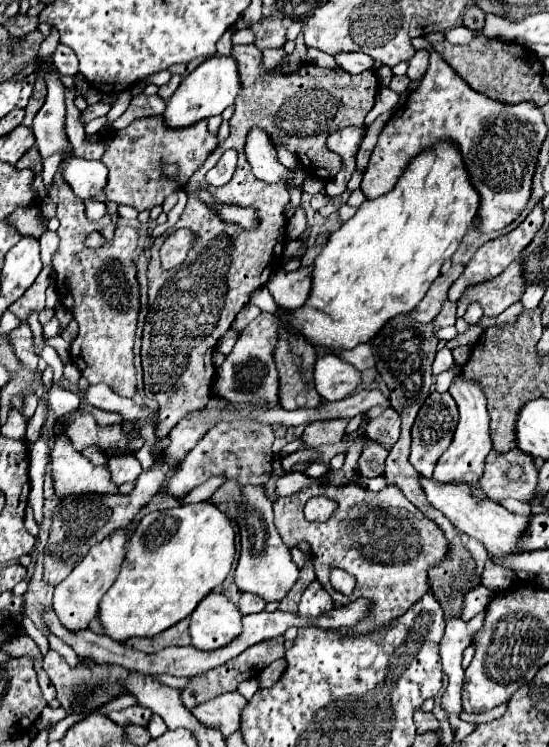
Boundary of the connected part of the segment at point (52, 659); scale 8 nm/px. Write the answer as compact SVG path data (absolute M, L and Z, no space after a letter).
M49 651L43 659L43 669L45 673L49 675L53 687L57 689L57 701L59 705L67 711L67 713L95 713L99 707L107 705L111 699L123 695L121 689L117 687L117 679L125 679L125 675L129 675L129 669L125 667L117 667L115 663L95 663L91 665L87 659L81 659L77 663L77 667L69 667L67 661L55 653L55 651Z

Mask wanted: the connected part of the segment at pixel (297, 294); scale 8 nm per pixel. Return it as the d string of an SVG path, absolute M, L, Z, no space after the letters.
M301 267L293 273L277 269L269 283L265 285L273 295L273 301L279 309L297 309L301 307L311 291L311 267Z

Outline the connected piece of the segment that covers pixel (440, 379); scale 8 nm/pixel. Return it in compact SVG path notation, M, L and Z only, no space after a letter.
M451 367L451 369L447 369L447 371L443 371L443 373L439 373L437 377L435 377L435 391L439 391L439 393L445 393L449 387L451 387L451 383L453 383L453 377L457 375L457 367Z

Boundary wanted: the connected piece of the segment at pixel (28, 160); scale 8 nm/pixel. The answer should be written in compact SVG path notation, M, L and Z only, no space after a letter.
M37 147L29 149L29 151L17 161L15 167L17 167L17 169L31 169L31 171L35 171L35 173L41 173L41 169L43 169L43 161L41 161L39 149L37 149Z

